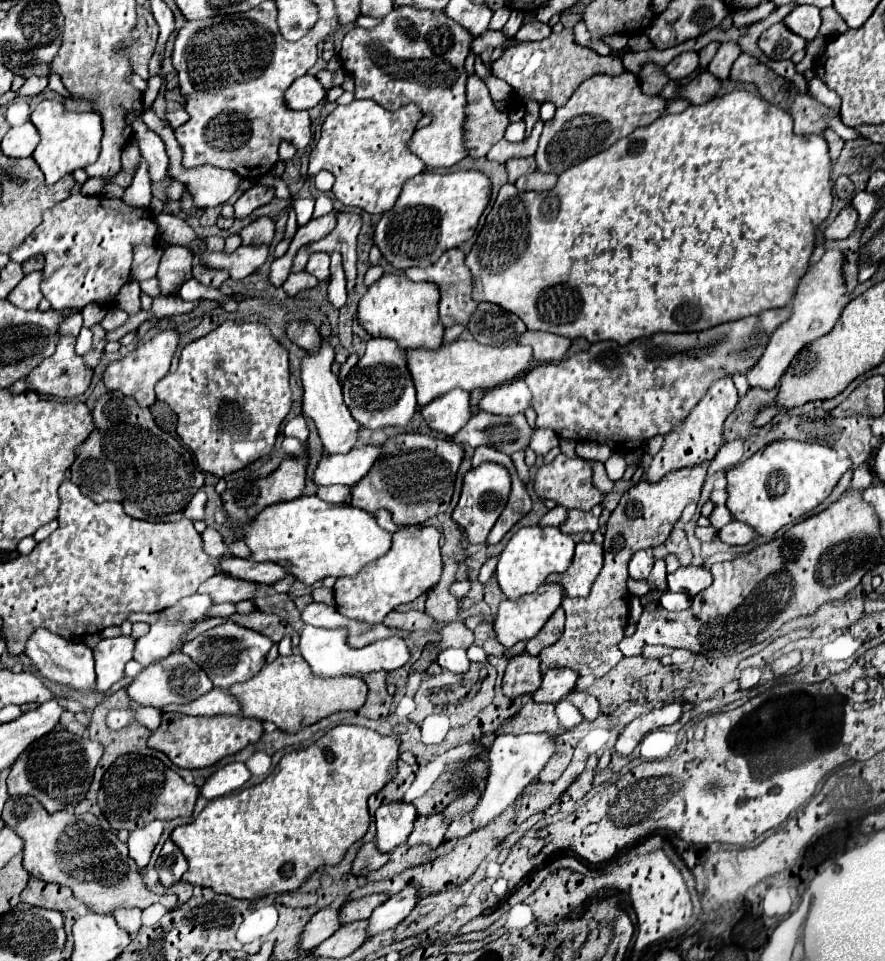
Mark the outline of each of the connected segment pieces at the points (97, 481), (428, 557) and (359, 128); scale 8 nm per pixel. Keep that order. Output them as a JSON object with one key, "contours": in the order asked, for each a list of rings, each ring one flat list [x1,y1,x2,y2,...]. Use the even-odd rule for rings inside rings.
{"contours":[[[120,391,102,395,94,405,92,417,96,429,80,445,70,469,70,481,94,503,122,503,124,511,134,519,152,523,184,519,186,505,204,485,204,473,194,463,190,451,176,437,162,431,148,409,142,409]],[[428,525,400,527,392,535,390,551,368,563,354,577,338,577,334,585,336,609,344,617,366,621,366,623,382,623,382,619,402,603,410,603,422,593,430,591,442,575,442,555,440,555,440,531]],[[354,99,350,105,338,105,324,121,322,125,322,137,316,143,316,147,310,153,310,175,316,175,320,169,326,169,330,173,334,173,336,183,332,193,336,195,338,201,342,201,344,205,352,205,358,207,370,215,376,213,384,213,390,211,402,191,402,185,418,175,424,169,424,163,420,159,416,159,416,155,412,155,408,151,408,139,412,137,412,133,416,131,418,121,422,119,422,111,416,103,408,103,402,109,390,113,384,111,378,103,372,101,358,101]]]}

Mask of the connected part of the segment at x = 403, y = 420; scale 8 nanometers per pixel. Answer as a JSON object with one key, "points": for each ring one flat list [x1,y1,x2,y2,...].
{"points":[[372,337,366,343,366,353,360,357,358,365,348,373,344,381,344,403,350,407,352,417,368,429,382,429,386,425,404,427,416,413,416,389,406,367,404,351,386,337]]}

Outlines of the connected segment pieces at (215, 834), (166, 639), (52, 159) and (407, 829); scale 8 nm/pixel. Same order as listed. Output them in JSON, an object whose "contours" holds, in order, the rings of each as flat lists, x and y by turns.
{"contours":[[[338,725,338,727,330,729,322,739,318,739,314,745,310,745,308,749,286,753,280,759,280,763,274,767,274,771,262,783,258,783,254,787,248,787,248,789,242,789,238,793,226,795,226,797,218,797,214,801,208,801,208,805,200,811,200,815,192,823,178,825,172,831,174,843,178,843,184,857,188,859,188,871,182,875,182,881,188,881,188,883,200,885,200,887,210,887,214,893,222,893,222,895,230,895,230,897,236,897,236,899,248,899,250,901,250,899,260,899,260,897,266,897,266,895,272,895,272,893,296,891,308,879,308,875,312,875,318,867,338,865,344,859,348,847,366,835,368,825,370,825,370,815,368,815,366,801,372,793,378,793,388,781,394,779,396,761,398,761,398,747,400,747,400,739,396,739,396,737,386,737,386,735,380,735,380,733,376,733,372,729,366,729,366,727,360,727,360,725]],[[160,619,150,627,146,635,136,639,134,661,148,665,152,661,168,657,174,651,174,647,182,647,180,637,194,625,196,623,168,623,168,619]],[[42,101,36,111,32,113,30,121,40,131,40,145,32,153,36,163,40,165,46,183,52,185,60,177,74,173,80,167,88,167,100,155,100,139,102,139,102,117,98,113,80,113,80,111,66,111,58,101]],[[390,801,376,811,376,845,382,853,392,851,408,839,418,819,416,807,404,801]]]}

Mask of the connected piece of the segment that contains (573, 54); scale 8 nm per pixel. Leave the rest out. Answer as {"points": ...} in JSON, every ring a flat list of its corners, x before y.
{"points":[[564,29,562,33,552,33,544,41,516,43,512,47,506,47,490,69,492,75,504,79,520,99,532,97,538,103,552,101,558,107,564,105,572,97,572,93,580,87,580,83,586,81,588,77,596,73,608,73,608,75,624,73,622,61,616,55,602,57,592,49,576,45,572,29]]}

